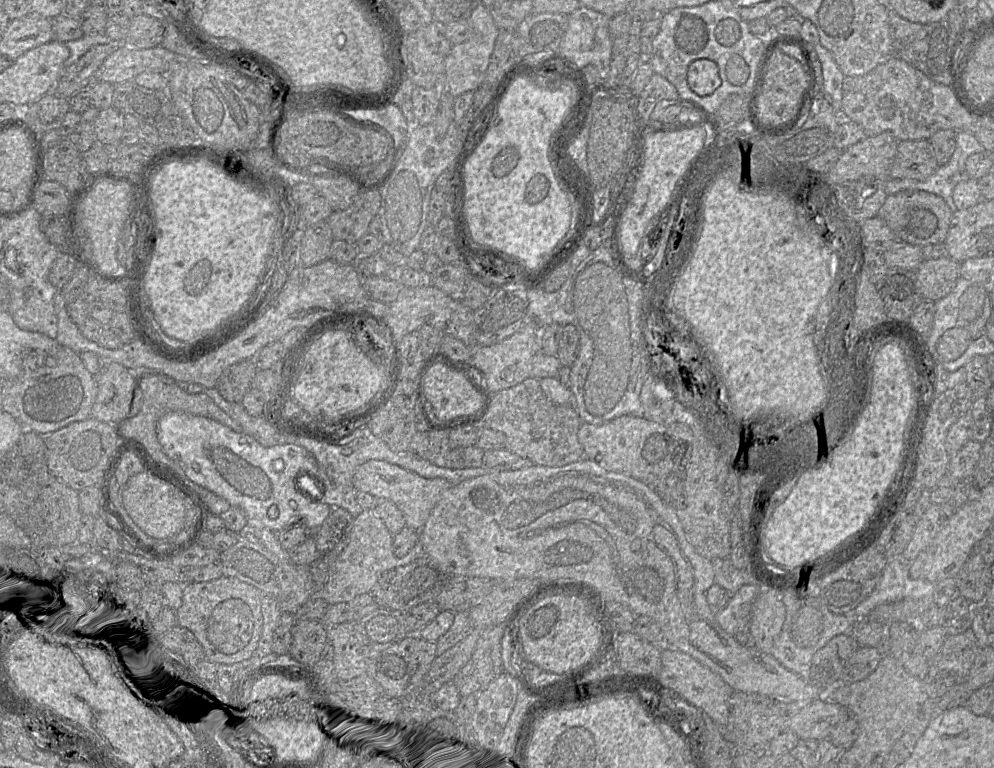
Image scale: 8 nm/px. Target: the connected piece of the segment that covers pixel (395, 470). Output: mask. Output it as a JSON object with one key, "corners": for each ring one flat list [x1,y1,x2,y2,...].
{"corners":[[369,460,359,465,353,475,353,485,357,492,391,501,402,512,406,527,415,532,423,528,443,493,452,486,443,478,424,478,383,460]]}

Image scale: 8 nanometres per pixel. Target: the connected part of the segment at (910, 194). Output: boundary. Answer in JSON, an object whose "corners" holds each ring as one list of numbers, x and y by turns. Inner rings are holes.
{"corners":[[902,190,887,195,878,212,878,216,889,226,896,240,920,247,944,242,952,215,952,211,943,198,923,190]]}

